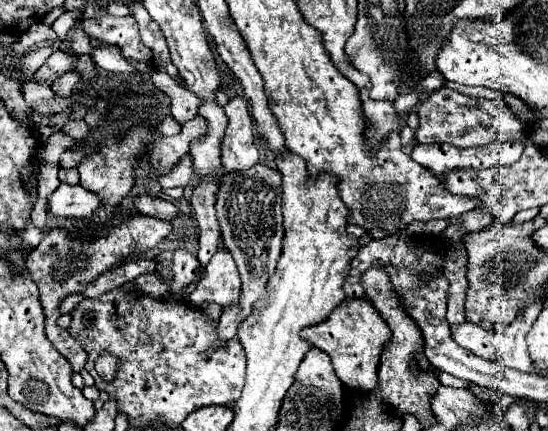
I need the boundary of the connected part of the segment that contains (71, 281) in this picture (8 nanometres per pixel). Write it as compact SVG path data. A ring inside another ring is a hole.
M133 216L119 224L83 224L73 234L65 228L51 228L45 232L43 240L29 254L25 266L31 274L31 280L39 286L41 306L45 312L45 334L51 344L69 360L75 372L79 372L87 362L87 352L73 340L67 332L59 330L57 318L61 316L59 306L69 294L79 294L87 284L97 280L103 272L115 270L127 260L141 258L143 250L157 246L167 236L169 224L155 220L151 216Z

